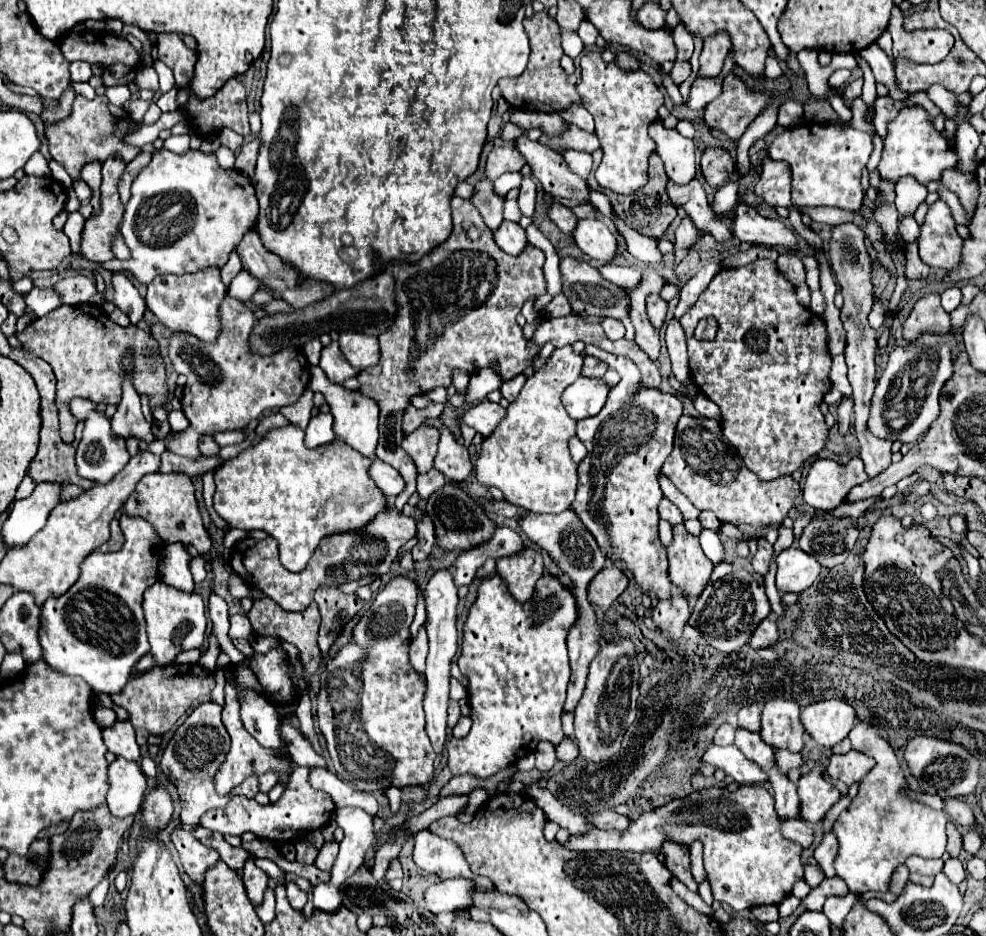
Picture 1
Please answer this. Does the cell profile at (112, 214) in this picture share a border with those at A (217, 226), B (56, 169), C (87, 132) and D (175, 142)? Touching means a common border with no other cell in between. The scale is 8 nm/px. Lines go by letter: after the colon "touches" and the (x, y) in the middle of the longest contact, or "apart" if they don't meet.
A: touches (122, 218)
B: apart
C: touches (115, 156)
D: apart

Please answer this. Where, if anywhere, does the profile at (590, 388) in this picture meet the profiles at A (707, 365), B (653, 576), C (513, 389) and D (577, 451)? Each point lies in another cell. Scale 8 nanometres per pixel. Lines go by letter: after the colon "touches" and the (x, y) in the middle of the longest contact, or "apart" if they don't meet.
A: apart
B: touches (600, 410)
C: apart
D: apart

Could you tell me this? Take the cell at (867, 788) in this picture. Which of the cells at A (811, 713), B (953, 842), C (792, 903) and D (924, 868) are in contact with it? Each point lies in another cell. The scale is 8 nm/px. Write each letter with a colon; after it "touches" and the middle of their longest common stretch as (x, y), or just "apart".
A: touches (852, 727)
B: touches (945, 836)
C: apart
D: touches (922, 857)

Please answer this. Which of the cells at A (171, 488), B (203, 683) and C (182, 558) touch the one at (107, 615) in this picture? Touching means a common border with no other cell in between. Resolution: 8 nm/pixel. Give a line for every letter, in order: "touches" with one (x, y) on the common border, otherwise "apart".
A: touches (149, 525)
B: touches (121, 689)
C: touches (159, 563)

